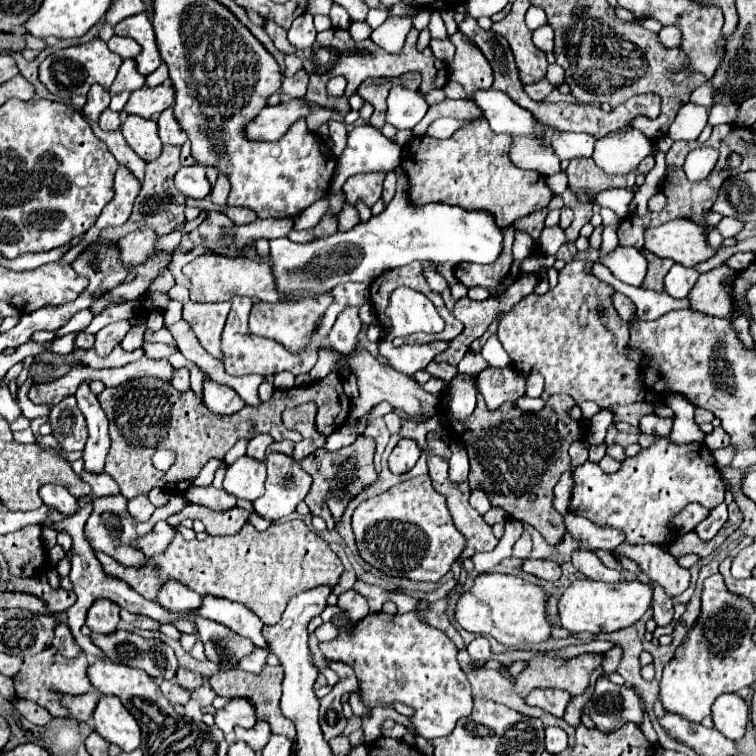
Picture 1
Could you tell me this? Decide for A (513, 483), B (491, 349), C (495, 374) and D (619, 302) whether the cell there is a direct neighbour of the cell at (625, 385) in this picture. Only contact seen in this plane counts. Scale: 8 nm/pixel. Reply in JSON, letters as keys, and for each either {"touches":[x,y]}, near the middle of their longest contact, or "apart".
{"A":{"touches":[565,394]},"B":{"touches":[503,348]},"C":{"touches":[518,371]},"D":{"touches":[615,308]}}

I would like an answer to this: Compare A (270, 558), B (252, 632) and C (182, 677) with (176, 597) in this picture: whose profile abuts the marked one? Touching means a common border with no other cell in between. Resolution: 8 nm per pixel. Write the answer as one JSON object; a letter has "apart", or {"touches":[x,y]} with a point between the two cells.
{"A":{"touches":[179,582]},"B":{"touches":[198,604]},"C":"apart"}

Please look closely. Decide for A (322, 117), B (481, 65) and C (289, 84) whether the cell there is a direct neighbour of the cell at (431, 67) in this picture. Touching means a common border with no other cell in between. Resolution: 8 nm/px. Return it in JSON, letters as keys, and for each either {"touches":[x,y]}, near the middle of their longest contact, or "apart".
{"A":{"touches":[324,107]},"B":{"touches":[448,72]},"C":{"touches":[308,80]}}

